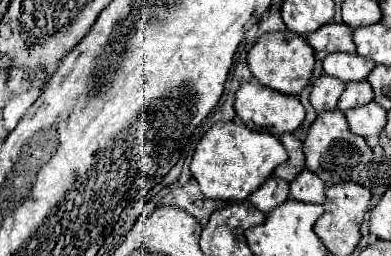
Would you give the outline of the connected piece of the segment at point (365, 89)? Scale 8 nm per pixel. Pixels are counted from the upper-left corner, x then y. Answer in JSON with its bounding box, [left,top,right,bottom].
[339,81,373,111]

